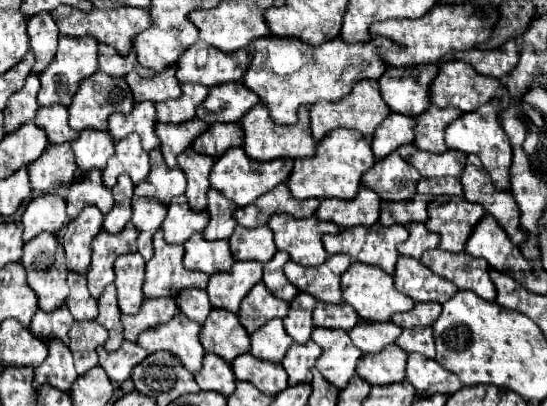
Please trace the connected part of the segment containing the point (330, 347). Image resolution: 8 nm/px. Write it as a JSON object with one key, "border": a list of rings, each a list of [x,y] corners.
{"border":[[[314,328],[312,340],[322,348],[316,368],[328,382],[344,390],[350,378],[356,374],[356,362],[362,352],[354,346],[354,342],[350,342],[350,336],[344,330]]]}

